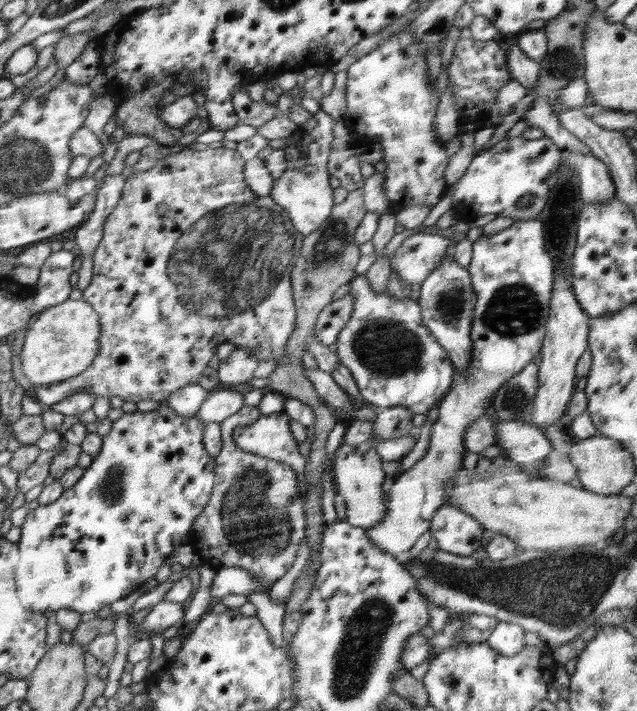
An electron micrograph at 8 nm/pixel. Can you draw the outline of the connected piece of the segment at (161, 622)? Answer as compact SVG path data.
M162 600L146 617L146 620L139 627L139 636L146 634L164 632L176 625L184 625L187 610L183 603Z

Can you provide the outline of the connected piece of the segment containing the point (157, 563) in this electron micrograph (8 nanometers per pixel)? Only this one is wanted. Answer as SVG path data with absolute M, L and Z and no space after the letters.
M161 405L157 409L148 412L136 411L133 413L124 413L113 423L112 430L105 437L102 452L95 456L95 461L87 468L84 478L74 488L65 489L62 498L49 505L42 505L37 509L29 510L27 520L22 526L23 534L18 541L22 546L21 559L18 565L18 586L17 593L23 602L23 605L30 610L46 611L60 610L65 608L76 609L82 612L99 611L104 606L112 606L122 598L129 597L142 590L148 580L156 578L160 572L162 564L168 560L168 557L174 550L182 548L184 544L191 542L194 524L197 518L201 516L203 508L209 501L214 481L215 481L215 457L207 453L206 446L203 443L203 433L206 424L198 415L187 417L180 414L170 405Z

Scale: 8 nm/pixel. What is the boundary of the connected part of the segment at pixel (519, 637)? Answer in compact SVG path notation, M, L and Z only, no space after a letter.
M498 621L486 643L504 656L514 656L525 648L525 631L518 623Z

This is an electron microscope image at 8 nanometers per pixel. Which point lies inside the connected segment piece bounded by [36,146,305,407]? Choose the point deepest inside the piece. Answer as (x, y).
(231, 280)

